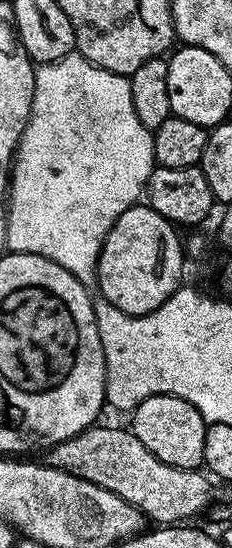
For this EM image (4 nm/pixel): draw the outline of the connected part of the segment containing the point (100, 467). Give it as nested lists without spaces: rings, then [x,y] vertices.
[[[94,426],[83,430],[48,449],[49,467],[58,468],[67,474],[75,474],[87,482],[95,482],[95,486],[103,486],[103,490],[111,490],[111,494],[119,494],[123,502],[131,502],[131,506],[138,508],[157,526],[177,526],[182,522],[192,521],[189,520],[192,516],[199,515],[212,502],[214,481],[204,471],[196,468],[167,466],[167,462],[159,462],[159,458],[155,458],[155,454],[151,454],[151,450],[147,450],[147,446],[143,446],[143,442],[139,442],[139,438],[135,438],[135,434],[128,427],[101,427]]]

